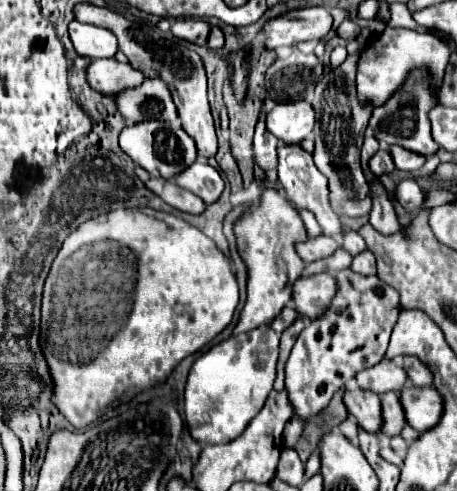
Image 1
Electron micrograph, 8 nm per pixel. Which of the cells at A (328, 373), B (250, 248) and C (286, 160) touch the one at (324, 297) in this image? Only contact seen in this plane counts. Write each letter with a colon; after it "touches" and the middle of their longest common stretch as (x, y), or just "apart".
A: touches (330, 301)
B: touches (292, 289)
C: apart

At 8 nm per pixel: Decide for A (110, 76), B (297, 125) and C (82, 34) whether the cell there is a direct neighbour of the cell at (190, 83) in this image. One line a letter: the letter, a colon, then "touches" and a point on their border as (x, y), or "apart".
A: touches (137, 69)
B: apart
C: touches (101, 27)

